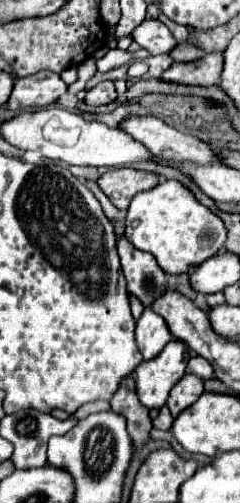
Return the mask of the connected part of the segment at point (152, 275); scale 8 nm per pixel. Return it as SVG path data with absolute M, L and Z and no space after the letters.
M122 236L118 242L118 254L128 282L128 294L136 296L144 308L150 308L152 302L168 290L166 274L160 272L160 266L152 254L132 248L126 236Z

